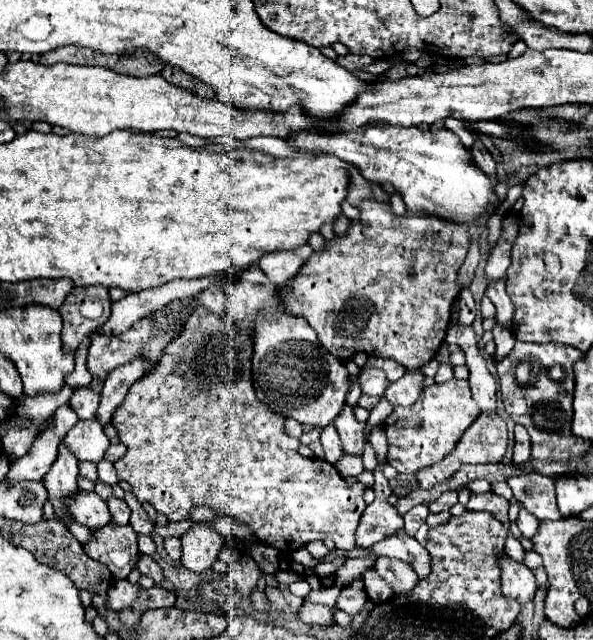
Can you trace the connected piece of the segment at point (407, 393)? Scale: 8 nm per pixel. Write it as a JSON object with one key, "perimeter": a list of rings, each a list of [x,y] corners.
{"perimeter":[[[421,369],[417,371],[407,371],[399,381],[393,381],[387,391],[385,391],[385,397],[389,399],[391,405],[413,405],[421,391],[423,391],[423,379],[425,375],[421,373]]]}

